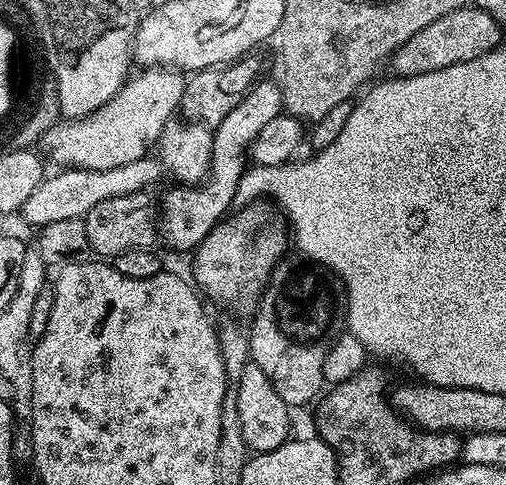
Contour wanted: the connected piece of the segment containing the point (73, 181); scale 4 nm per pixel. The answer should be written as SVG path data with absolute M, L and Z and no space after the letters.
M148 156L141 160L133 160L133 164L121 164L121 168L109 168L108 170L84 170L82 168L63 168L60 174L48 173L43 183L25 200L21 217L34 228L42 228L53 224L53 220L73 220L83 218L101 200L107 200L113 196L129 196L146 191L162 175L165 169L158 157Z

